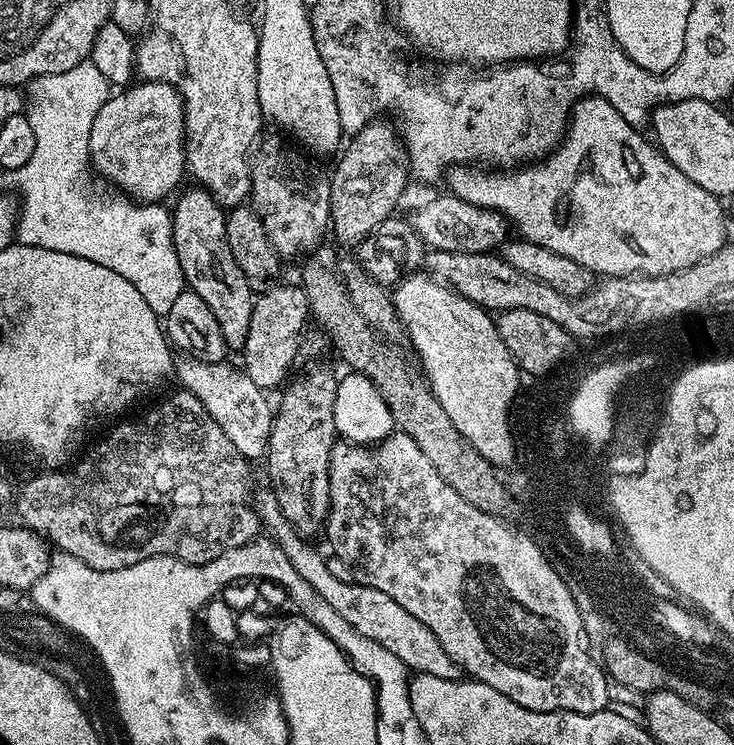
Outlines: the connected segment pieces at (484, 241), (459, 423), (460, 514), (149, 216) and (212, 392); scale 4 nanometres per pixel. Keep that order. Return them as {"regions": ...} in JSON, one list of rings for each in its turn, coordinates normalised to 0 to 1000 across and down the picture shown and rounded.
{"regions":[[[[614,260],[604,262],[580,270],[559,290],[565,315],[571,317],[584,334],[597,338],[674,340],[693,321],[695,298],[681,285],[629,271],[629,266]]],[[[552,369],[538,383],[531,399],[540,412],[541,426],[553,442],[554,455],[561,455],[561,467],[578,493],[576,503],[583,519],[597,534],[613,566],[619,566],[624,583],[629,583],[629,588],[635,588],[635,593],[640,593],[640,599],[646,599],[657,615],[666,617],[677,630],[687,631],[698,612],[688,548],[703,522],[704,506],[699,498],[695,470],[689,470],[689,459],[684,459],[684,448],[678,448],[674,428],[661,415],[629,400],[619,388],[601,381],[587,369],[576,369]]],[[[540,577],[511,599],[459,593],[450,609],[450,674],[447,681],[450,686],[444,699],[444,715],[447,714],[447,725],[452,729],[451,740],[460,749],[466,749],[466,754],[471,754],[471,760],[477,760],[481,780],[504,787],[510,792],[520,792],[520,797],[537,803],[537,808],[542,808],[542,813],[548,813],[548,819],[553,819],[564,830],[569,830],[569,835],[575,835],[575,840],[587,846],[591,856],[597,856],[597,862],[602,862],[602,872],[608,872],[612,883],[621,887],[631,901],[634,897],[638,901],[634,903],[642,911],[678,926],[689,937],[706,942],[706,948],[729,956],[809,958],[824,954],[830,949],[830,909],[826,906],[819,887],[805,882],[801,871],[794,866],[789,828],[785,828],[785,817],[779,813],[778,805],[774,805],[771,797],[767,796],[767,785],[763,784],[763,779],[752,772],[752,766],[748,766],[747,758],[737,752],[730,736],[723,734],[718,725],[698,721],[693,705],[685,703],[680,691],[658,687],[651,679],[635,674],[631,660],[619,658],[619,652],[613,652],[608,647],[608,642],[602,642],[602,636],[597,636],[597,631],[591,631],[586,615],[580,615],[580,609],[575,609],[575,604],[569,600],[569,593],[564,593],[564,588],[559,588],[552,580]]],[[[123,83],[101,89],[101,94],[90,94],[84,99],[63,99],[38,109],[35,114],[35,154],[41,169],[46,169],[46,207],[41,207],[41,217],[35,217],[35,223],[27,226],[27,250],[20,255],[26,259],[25,272],[27,275],[27,287],[22,291],[20,321],[30,328],[52,330],[63,336],[79,336],[84,341],[101,341],[106,346],[123,346],[123,352],[134,352],[134,357],[146,357],[149,362],[155,362],[155,368],[166,368],[166,373],[172,373],[172,379],[178,379],[183,383],[183,389],[188,389],[188,395],[193,395],[193,400],[199,400],[199,411],[204,411],[204,416],[210,416],[214,424],[223,427],[228,426],[232,411],[237,411],[243,395],[253,391],[251,369],[243,352],[243,341],[237,336],[233,283],[228,278],[222,279],[225,275],[218,271],[187,272],[140,240],[120,242],[120,231],[123,234],[123,174],[127,173],[128,158],[132,157],[134,148],[139,146],[149,130],[150,115],[144,110],[144,105],[139,105],[134,89],[128,89]]],[[[247,477],[237,489],[237,505],[249,525],[264,529],[275,545],[302,572],[302,583],[319,593],[319,599],[339,619],[358,613],[365,604],[365,589],[371,576],[372,544],[365,544],[361,522],[346,518],[341,507],[326,493],[315,494],[311,486],[287,489],[263,483],[260,478]]]]}

